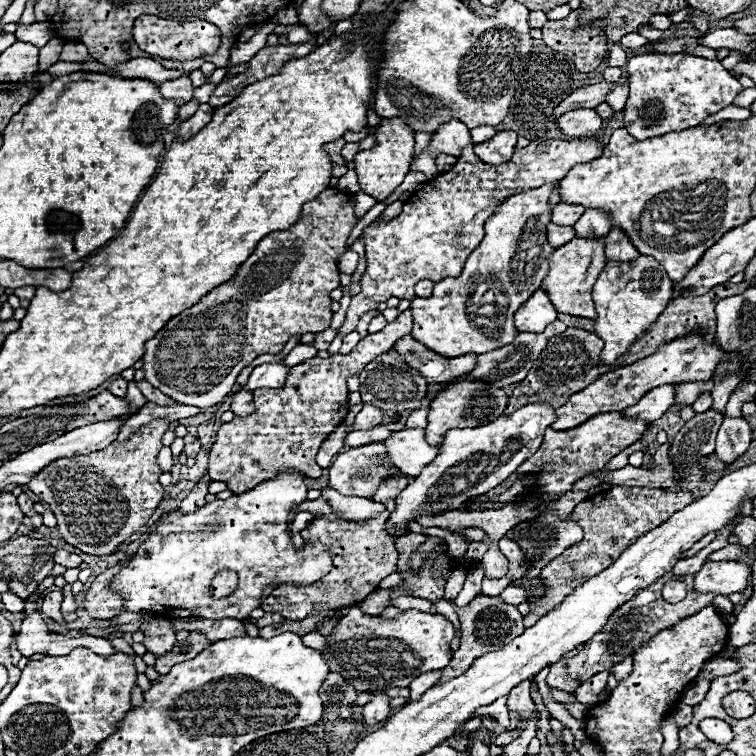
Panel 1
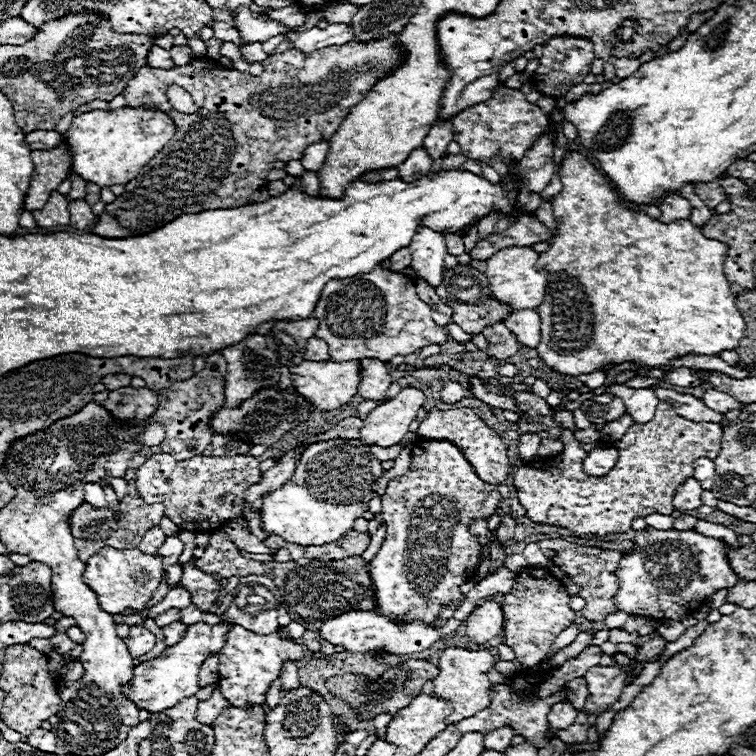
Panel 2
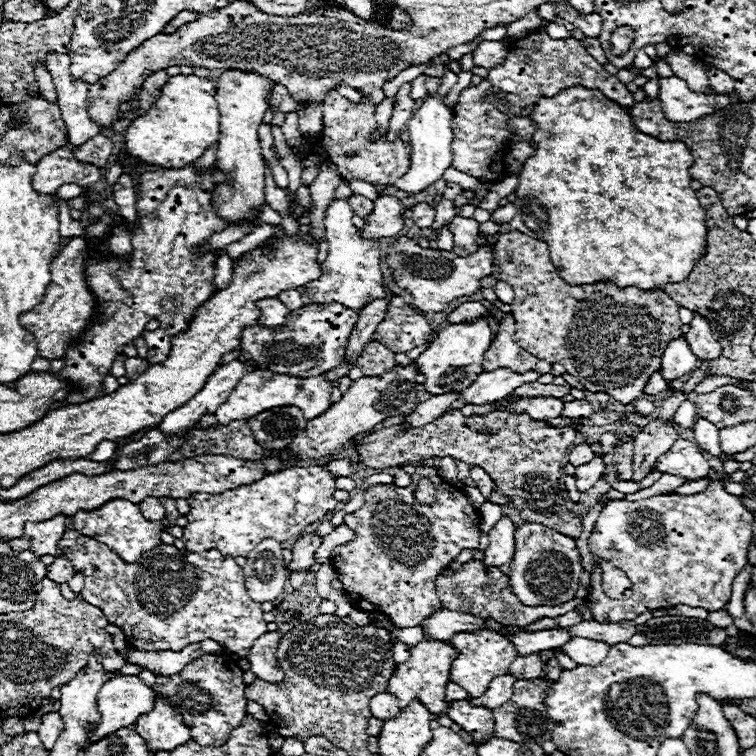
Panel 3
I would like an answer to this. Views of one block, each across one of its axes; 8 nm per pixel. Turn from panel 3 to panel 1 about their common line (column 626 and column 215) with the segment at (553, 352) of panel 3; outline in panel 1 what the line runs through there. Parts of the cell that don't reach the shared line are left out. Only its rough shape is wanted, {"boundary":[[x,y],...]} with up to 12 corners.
{"boundary":[[328,188],[146,344],[210,408],[260,354],[330,328],[354,224]]}

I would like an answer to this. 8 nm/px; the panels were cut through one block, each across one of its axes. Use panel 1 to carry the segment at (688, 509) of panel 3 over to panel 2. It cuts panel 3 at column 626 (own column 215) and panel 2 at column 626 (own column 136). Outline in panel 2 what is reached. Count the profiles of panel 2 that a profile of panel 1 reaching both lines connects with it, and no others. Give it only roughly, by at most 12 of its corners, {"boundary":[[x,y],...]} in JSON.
{"boundary":[[646,528],[622,552],[618,610],[696,612],[738,576],[720,538]]}

